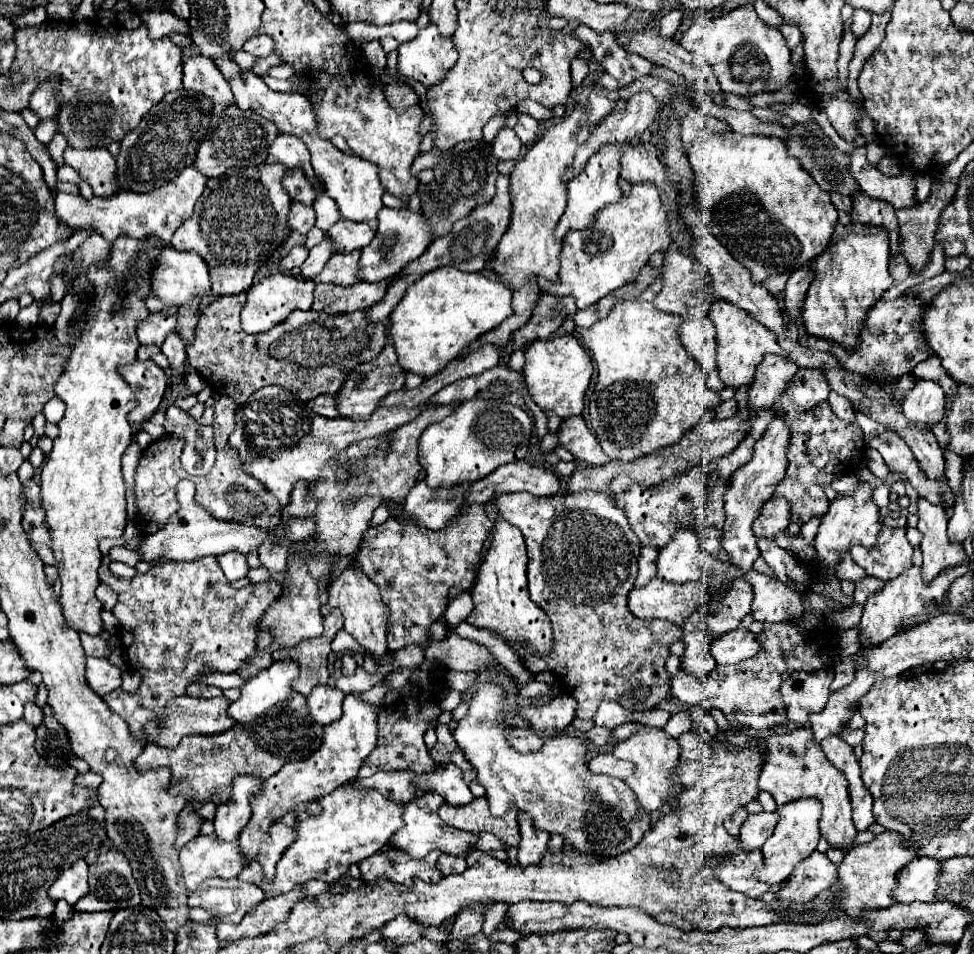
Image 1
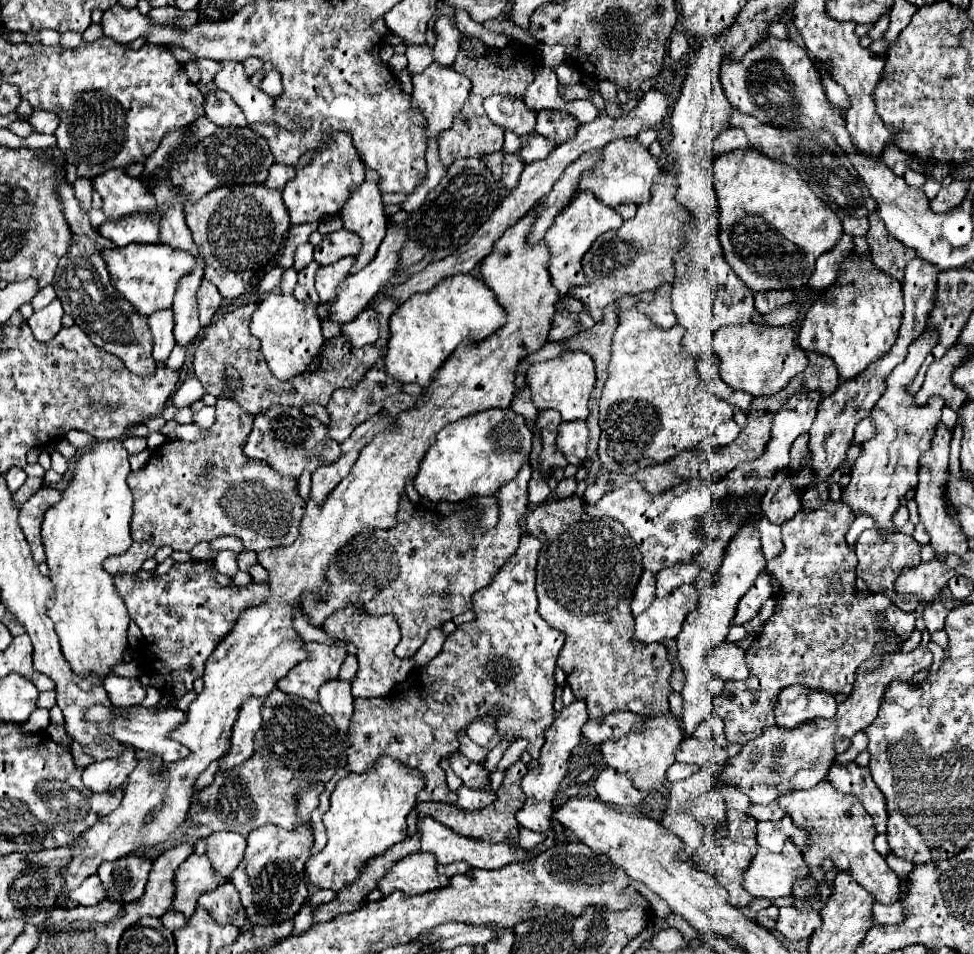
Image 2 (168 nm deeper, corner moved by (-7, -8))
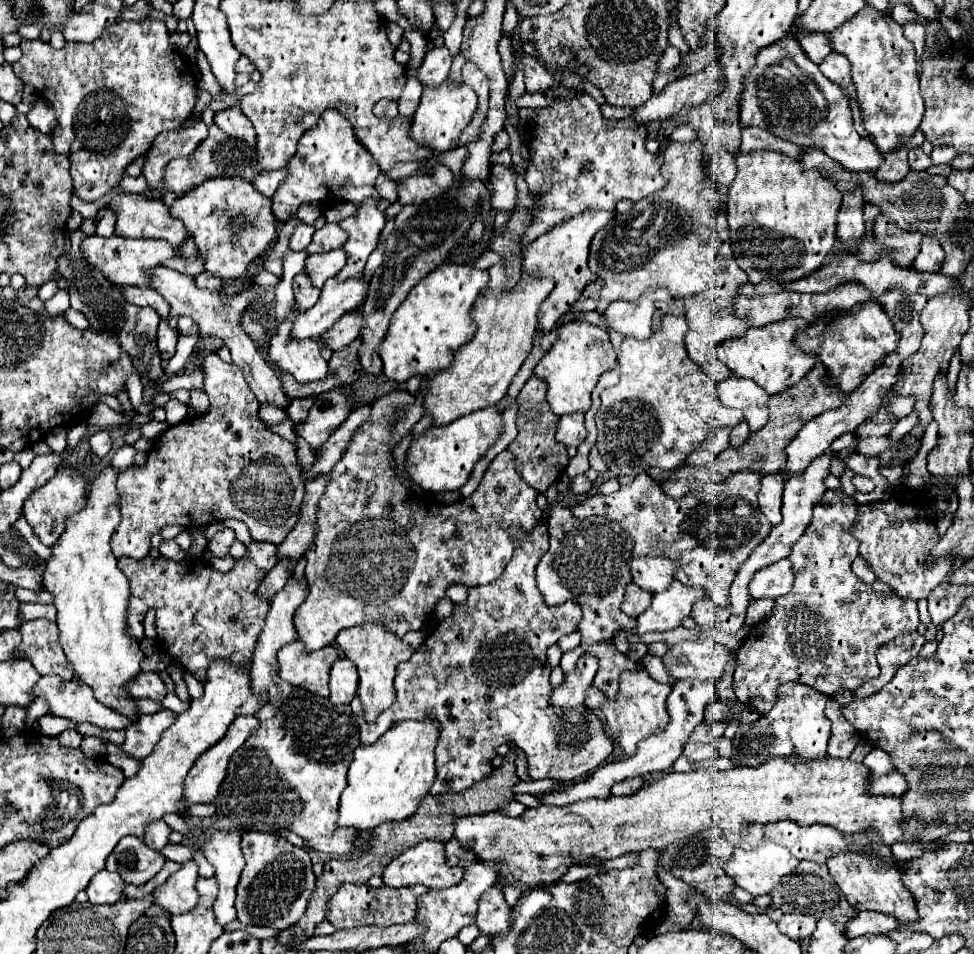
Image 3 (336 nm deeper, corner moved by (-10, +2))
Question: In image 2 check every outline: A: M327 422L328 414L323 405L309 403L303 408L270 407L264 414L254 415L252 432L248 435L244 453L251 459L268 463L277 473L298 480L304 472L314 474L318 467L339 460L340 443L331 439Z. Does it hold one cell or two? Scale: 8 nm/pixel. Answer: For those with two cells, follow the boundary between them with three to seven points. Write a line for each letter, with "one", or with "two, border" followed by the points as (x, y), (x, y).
A: two, border (302, 408), (301, 411), (303, 413), (313, 416), (325, 424)

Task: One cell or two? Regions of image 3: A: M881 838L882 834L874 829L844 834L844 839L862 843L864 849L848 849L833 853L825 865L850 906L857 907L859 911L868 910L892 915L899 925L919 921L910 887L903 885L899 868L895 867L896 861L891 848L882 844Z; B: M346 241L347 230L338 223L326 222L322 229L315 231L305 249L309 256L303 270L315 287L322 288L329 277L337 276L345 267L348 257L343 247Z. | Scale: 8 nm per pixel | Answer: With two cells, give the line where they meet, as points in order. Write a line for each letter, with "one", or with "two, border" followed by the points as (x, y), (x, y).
A: one
B: two, border (343, 248), (326, 251), (309, 255)

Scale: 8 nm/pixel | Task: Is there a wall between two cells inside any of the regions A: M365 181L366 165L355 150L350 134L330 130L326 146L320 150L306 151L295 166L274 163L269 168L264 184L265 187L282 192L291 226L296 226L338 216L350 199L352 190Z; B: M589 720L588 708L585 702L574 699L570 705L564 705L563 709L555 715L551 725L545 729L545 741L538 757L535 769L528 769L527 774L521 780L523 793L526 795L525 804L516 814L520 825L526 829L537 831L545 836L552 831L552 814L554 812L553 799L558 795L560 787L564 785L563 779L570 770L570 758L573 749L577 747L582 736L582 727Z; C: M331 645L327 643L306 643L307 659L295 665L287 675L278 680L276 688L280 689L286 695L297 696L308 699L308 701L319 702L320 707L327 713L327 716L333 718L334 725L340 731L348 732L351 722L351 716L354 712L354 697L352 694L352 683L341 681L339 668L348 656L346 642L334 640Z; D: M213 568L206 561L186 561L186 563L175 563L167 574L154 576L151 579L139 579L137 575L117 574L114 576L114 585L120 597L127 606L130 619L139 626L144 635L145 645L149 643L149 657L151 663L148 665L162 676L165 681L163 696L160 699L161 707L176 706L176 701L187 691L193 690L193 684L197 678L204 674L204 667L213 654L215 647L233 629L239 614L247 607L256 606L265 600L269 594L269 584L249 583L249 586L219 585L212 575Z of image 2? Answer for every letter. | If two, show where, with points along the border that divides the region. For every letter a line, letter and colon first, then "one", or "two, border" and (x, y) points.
A: two, border (294, 166), (295, 174), (282, 188), (282, 191)
B: one
C: two, border (336, 678), (327, 680), (318, 689), (318, 701)
D: one

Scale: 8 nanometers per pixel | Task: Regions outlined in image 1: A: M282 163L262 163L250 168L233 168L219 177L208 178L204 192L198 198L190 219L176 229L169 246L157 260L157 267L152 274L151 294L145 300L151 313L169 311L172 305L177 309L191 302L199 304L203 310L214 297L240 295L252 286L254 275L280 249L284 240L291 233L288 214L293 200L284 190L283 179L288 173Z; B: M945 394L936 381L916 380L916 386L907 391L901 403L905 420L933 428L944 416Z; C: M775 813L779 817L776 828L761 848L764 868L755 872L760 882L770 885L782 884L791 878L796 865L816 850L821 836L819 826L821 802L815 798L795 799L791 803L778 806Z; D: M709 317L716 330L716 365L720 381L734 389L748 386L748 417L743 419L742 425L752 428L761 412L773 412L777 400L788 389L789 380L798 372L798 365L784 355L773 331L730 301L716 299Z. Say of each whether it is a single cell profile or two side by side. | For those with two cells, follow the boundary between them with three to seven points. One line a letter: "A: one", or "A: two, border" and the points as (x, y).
A: two, border (169, 246), (177, 250), (192, 250), (203, 260), (214, 296)
B: one
C: one
D: two, border (782, 353), (766, 353), (755, 367), (753, 378), (748, 386)

